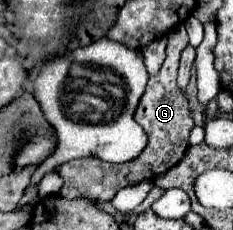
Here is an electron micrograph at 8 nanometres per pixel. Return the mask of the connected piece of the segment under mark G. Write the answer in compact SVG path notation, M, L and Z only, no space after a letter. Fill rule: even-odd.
M180 24L178 28L174 28L168 34L168 46L166 46L166 60L160 68L160 78L158 74L152 76L148 80L146 92L138 104L138 110L134 114L136 122L146 130L148 134L148 146L144 148L142 156L128 160L126 164L106 164L104 160L98 160L96 156L88 156L88 158L76 158L70 160L66 164L62 164L58 168L58 174L64 180L62 186L62 196L72 200L78 196L84 196L92 202L96 200L112 200L114 194L124 188L124 186L132 186L138 184L142 180L152 180L160 174L164 174L166 170L170 170L174 164L180 162L180 158L184 156L186 148L188 148L188 134L194 128L194 120L190 116L188 110L188 100L184 96L184 92L176 86L176 70L178 70L178 58L180 52L186 48L188 44L188 36L184 32L184 26Z

